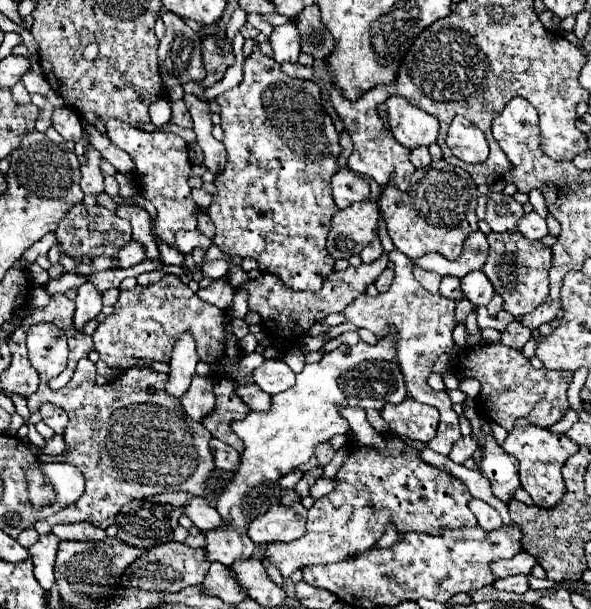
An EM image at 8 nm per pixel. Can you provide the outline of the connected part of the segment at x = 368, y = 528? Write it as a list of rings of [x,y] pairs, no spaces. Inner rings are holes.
[[[342,408],[340,412],[350,424],[350,440],[348,440],[348,454],[344,464],[334,476],[334,492],[314,502],[308,510],[306,534],[292,542],[270,542],[266,548],[266,556],[278,566],[280,574],[286,578],[296,568],[304,568],[310,564],[330,564],[338,560],[348,560],[350,556],[362,554],[370,550],[378,538],[384,536],[390,524],[396,526],[398,538],[408,532],[420,534],[442,534],[450,528],[474,528],[476,518],[468,508],[470,492],[468,488],[448,472],[424,462],[420,452],[394,432],[378,432],[366,420],[366,412],[362,408]]]

